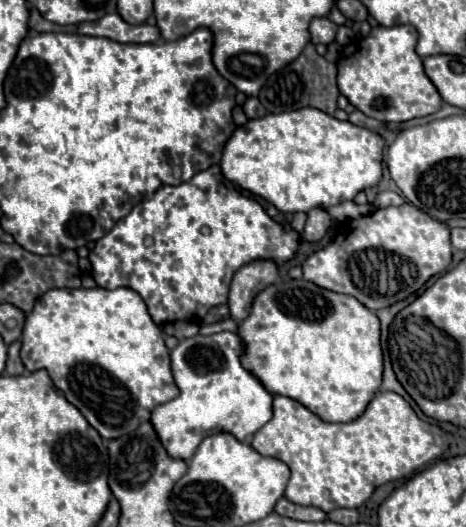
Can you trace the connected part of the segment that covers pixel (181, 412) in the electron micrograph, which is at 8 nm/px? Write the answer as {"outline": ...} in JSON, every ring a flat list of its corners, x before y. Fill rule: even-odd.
{"outline":[[219,332,185,338,171,352,171,370,179,396,151,412,153,430,171,458,187,462,197,450,197,444,201,444,205,436,213,436,213,432,229,432,239,442,247,442,271,420,273,394,241,366,241,350,243,342,235,332]]}

